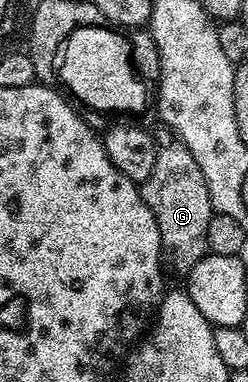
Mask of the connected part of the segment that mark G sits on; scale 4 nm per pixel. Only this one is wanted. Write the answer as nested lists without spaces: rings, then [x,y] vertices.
[[[160,127],[160,130],[155,130],[154,136],[157,143],[154,171],[150,171],[150,179],[142,182],[139,190],[144,197],[146,207],[150,207],[150,211],[158,223],[160,256],[167,272],[169,274],[180,273],[180,275],[187,275],[194,267],[194,263],[201,261],[209,252],[208,228],[213,214],[209,188],[206,185],[205,176],[198,167],[198,163],[194,161],[194,156],[187,150],[183,142],[174,136],[171,129]]]

